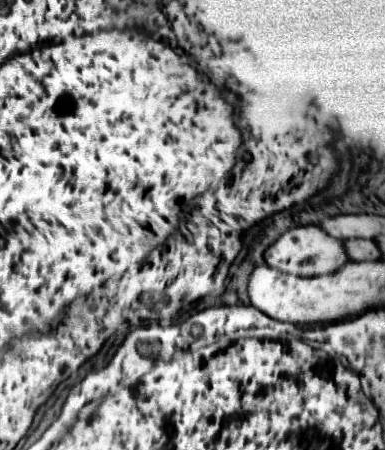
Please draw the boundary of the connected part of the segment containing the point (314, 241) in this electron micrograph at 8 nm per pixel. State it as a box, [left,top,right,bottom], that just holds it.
[263,225,347,277]

